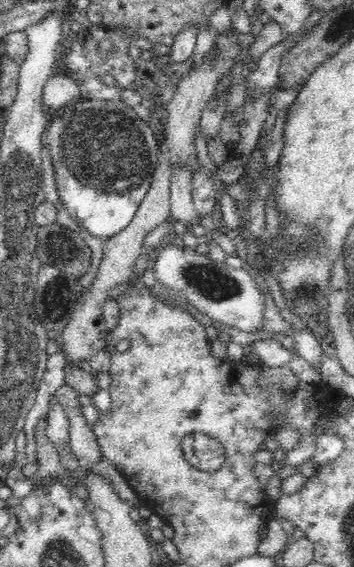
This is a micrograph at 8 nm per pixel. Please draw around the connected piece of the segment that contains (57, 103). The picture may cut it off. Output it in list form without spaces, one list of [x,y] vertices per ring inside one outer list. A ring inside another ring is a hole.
[[[62,71],[52,75],[43,90],[42,108],[58,113],[62,108],[81,99],[78,79]]]

